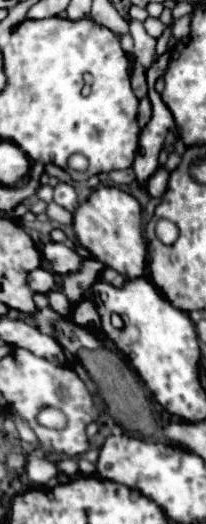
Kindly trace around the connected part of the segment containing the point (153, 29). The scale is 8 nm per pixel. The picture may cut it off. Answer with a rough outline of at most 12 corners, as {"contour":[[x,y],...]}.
{"contour":[[147,18],[145,30],[149,36],[159,38],[165,24],[159,18]]}

